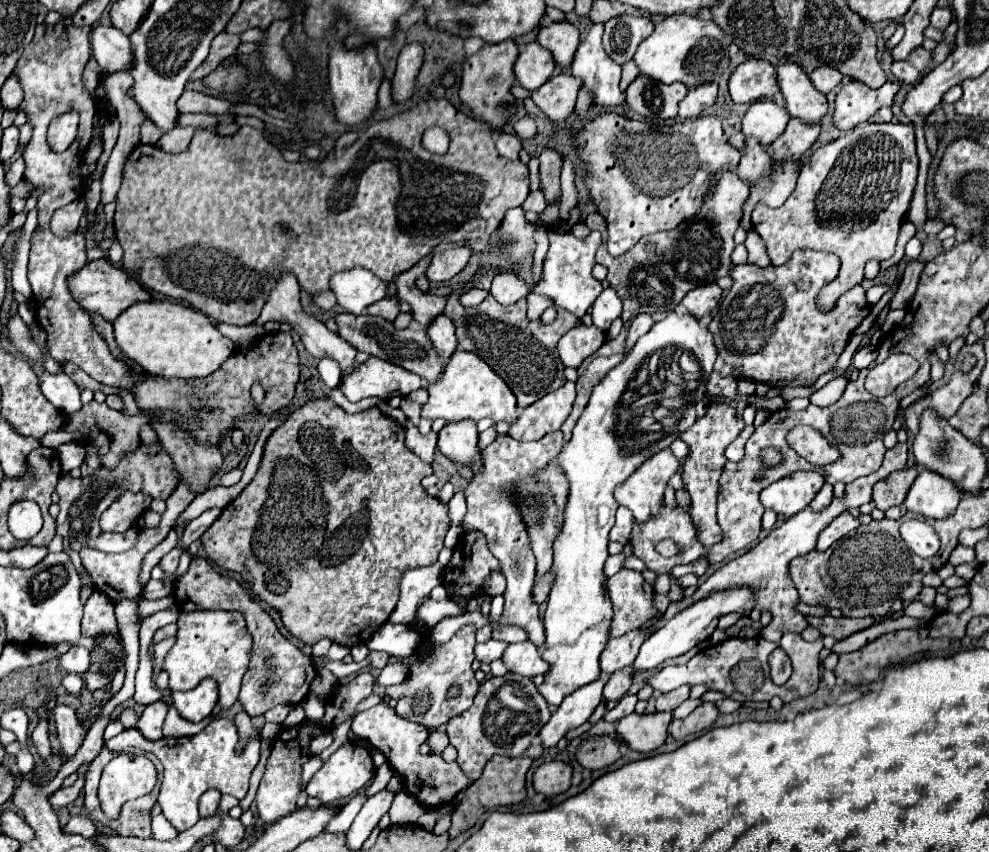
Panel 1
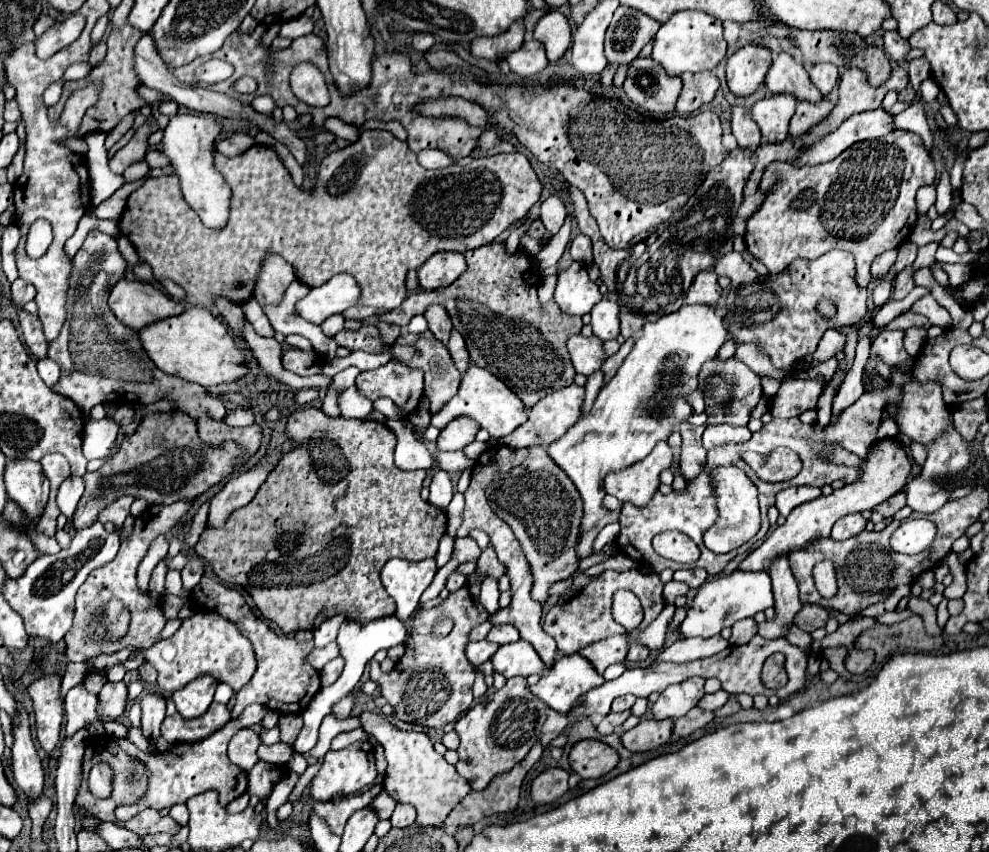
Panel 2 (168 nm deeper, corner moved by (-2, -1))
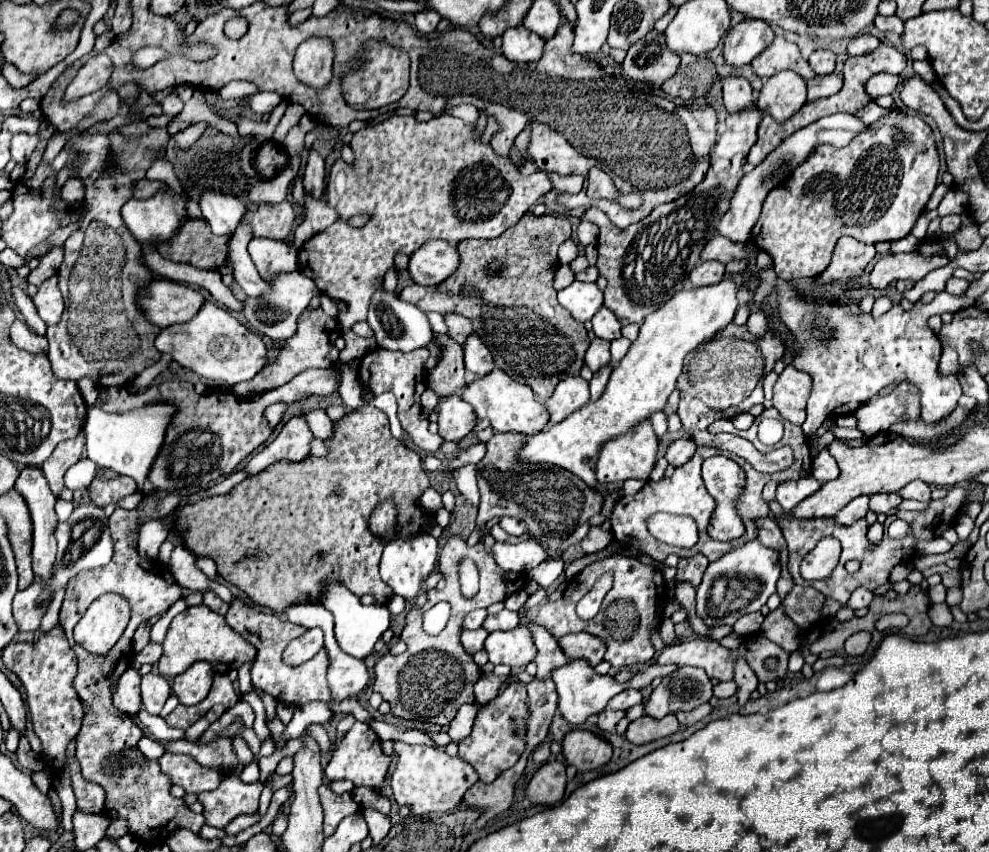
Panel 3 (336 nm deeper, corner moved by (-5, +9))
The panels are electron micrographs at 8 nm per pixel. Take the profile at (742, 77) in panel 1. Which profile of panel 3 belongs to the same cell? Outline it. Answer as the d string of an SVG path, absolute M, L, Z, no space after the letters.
M761 19L741 21L727 33L723 57L735 69L747 67L751 65L753 57L757 57L757 53L761 53L773 43L773 37L775 33L769 23Z

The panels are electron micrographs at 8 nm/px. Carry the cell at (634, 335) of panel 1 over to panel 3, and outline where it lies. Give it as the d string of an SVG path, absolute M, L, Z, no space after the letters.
M609 363L609 365L601 367L601 369L593 375L593 379L591 379L591 401L597 401L597 399L601 397L603 389L605 389L605 385L607 385L607 381L609 381L611 369L613 369L613 365Z

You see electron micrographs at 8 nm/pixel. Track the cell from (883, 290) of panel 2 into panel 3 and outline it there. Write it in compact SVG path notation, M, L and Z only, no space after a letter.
M923 239L921 247L915 253L897 253L897 255L885 255L877 261L875 269L871 271L871 287L873 289L887 289L889 283L899 279L912 279L919 281L929 271L947 265L949 259L939 245L939 239Z

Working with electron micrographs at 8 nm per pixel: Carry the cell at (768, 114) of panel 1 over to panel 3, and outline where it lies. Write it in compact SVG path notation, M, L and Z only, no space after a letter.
M779 71L765 81L757 107L763 113L769 113L775 121L787 121L805 105L805 97L805 79L795 71Z

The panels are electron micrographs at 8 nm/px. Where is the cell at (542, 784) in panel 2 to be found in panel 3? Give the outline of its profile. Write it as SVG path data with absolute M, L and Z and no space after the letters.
M547 761L537 769L527 785L527 797L539 805L555 805L563 799L567 785L565 765L559 761Z

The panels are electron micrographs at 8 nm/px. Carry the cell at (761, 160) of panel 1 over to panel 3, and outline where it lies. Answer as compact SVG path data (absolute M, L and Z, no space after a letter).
M725 77L723 79L723 103L727 113L741 113L753 107L753 89L745 77Z

